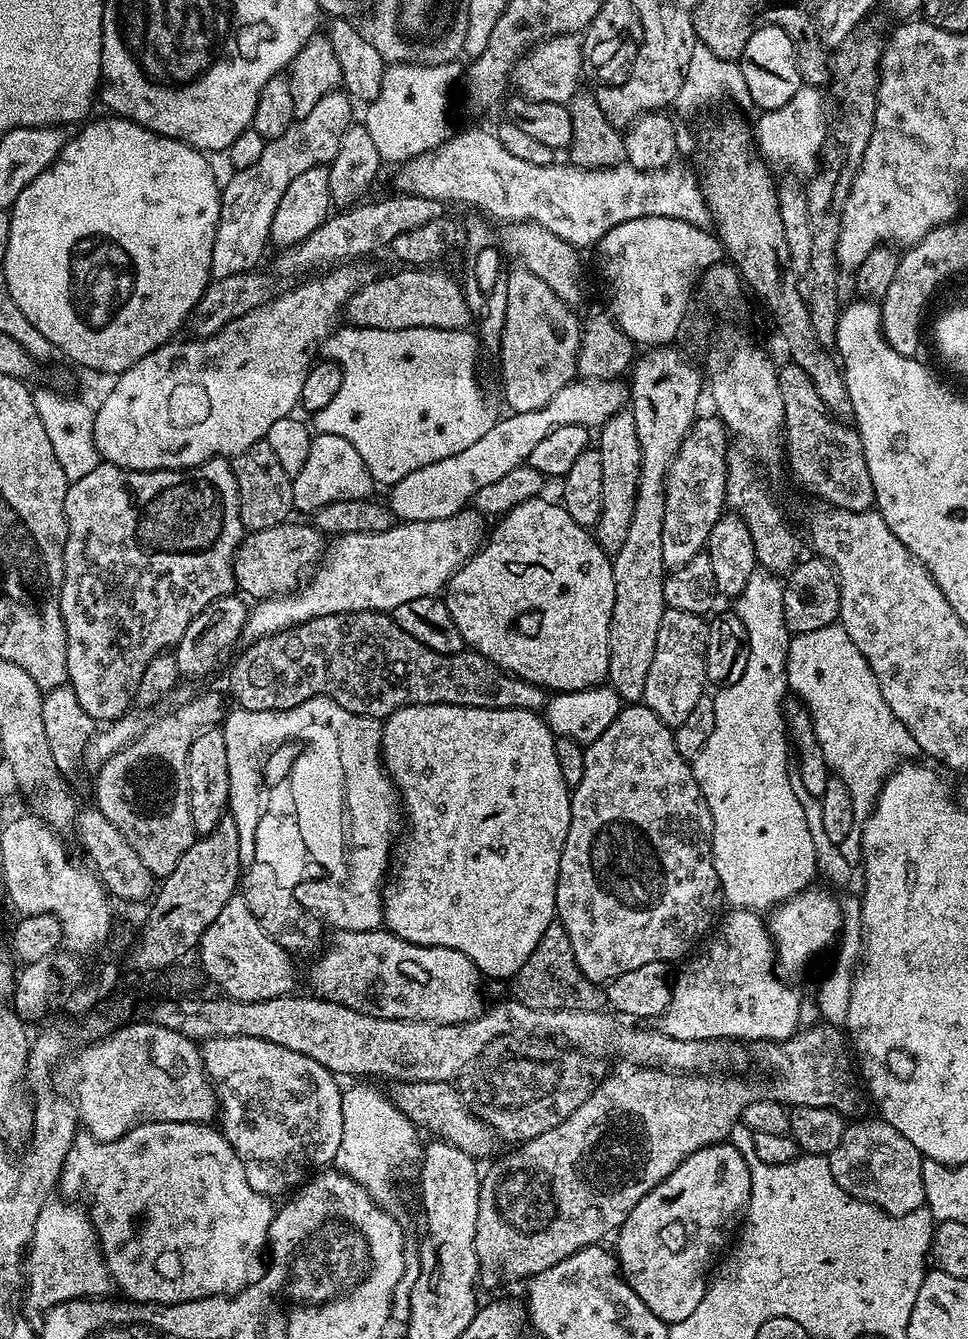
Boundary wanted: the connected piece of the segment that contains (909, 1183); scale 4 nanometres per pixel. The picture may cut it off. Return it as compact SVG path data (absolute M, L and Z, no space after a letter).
M860 1118L849 1123L842 1134L842 1142L828 1156L828 1165L834 1174L834 1182L856 1200L881 1208L890 1216L905 1216L925 1207L922 1186L924 1160L920 1151L894 1126L884 1119Z

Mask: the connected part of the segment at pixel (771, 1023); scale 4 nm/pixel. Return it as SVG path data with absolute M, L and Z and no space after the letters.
M746 908L725 911L707 940L708 945L700 953L697 951L695 955L685 959L679 965L681 966L680 973L677 976L675 973L672 980L670 1006L666 1006L664 1015L658 1020L659 1030L670 1038L682 1038L683 1040L727 1040L729 1042L772 1040L768 1042L779 1042L791 1038L802 1024L800 996L794 989L787 988L779 980L781 977L774 971L777 967L776 947L772 942L772 936L768 933L765 917L759 911Z

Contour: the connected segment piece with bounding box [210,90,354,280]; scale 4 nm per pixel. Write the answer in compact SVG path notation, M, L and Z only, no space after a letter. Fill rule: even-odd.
M337 90L326 94L310 114L293 120L292 125L278 138L267 141L262 150L258 162L254 166L246 166L233 171L228 184L223 185L220 193L220 217L218 218L218 230L214 234L214 254L210 258L210 270L215 279L230 278L230 274L242 274L253 271L256 264L264 256L264 247L270 244L270 226L274 222L274 210L278 210L278 202L282 202L282 194L286 194L286 186L311 168L322 168L331 164L338 154L338 146L342 143L342 134L354 123L352 116L353 101L347 91Z

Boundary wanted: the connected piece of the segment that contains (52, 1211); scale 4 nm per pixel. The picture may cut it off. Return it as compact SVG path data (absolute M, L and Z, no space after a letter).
M55 1200L45 1202L42 1206L40 1217L32 1227L30 1251L26 1256L28 1297L23 1297L22 1304L25 1309L38 1311L37 1313L67 1300L85 1299L84 1264L80 1264L80 1240L82 1218L86 1212L83 1207L75 1208L72 1204L63 1204L62 1201Z

